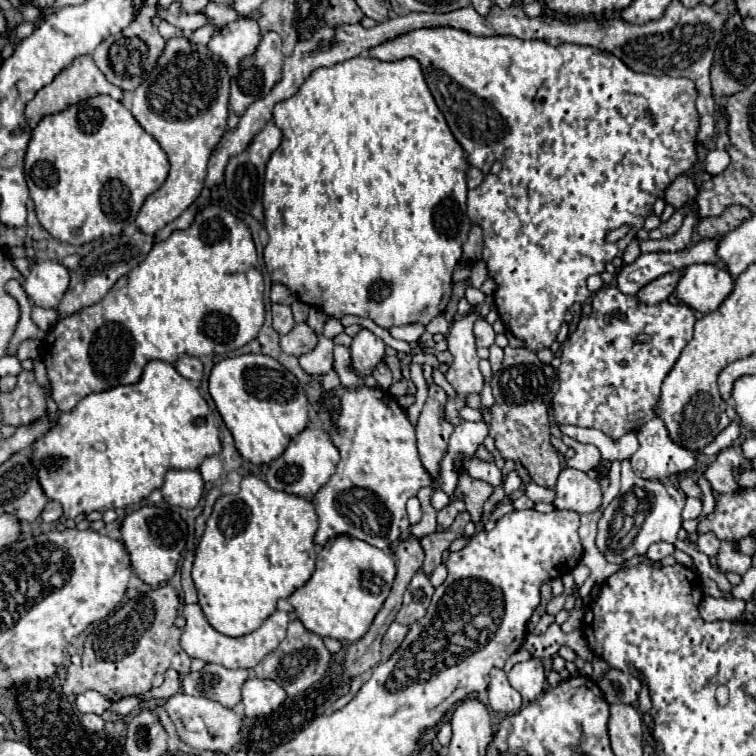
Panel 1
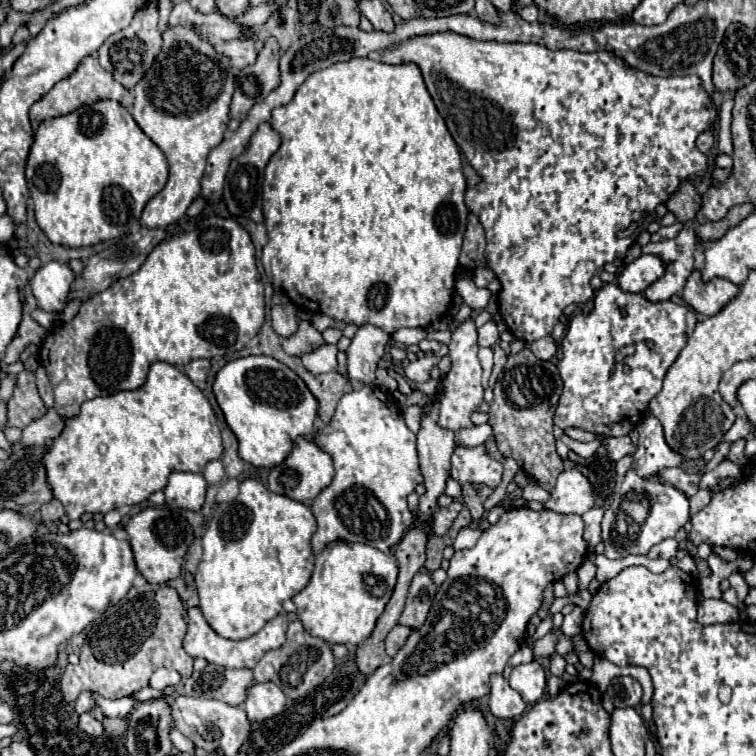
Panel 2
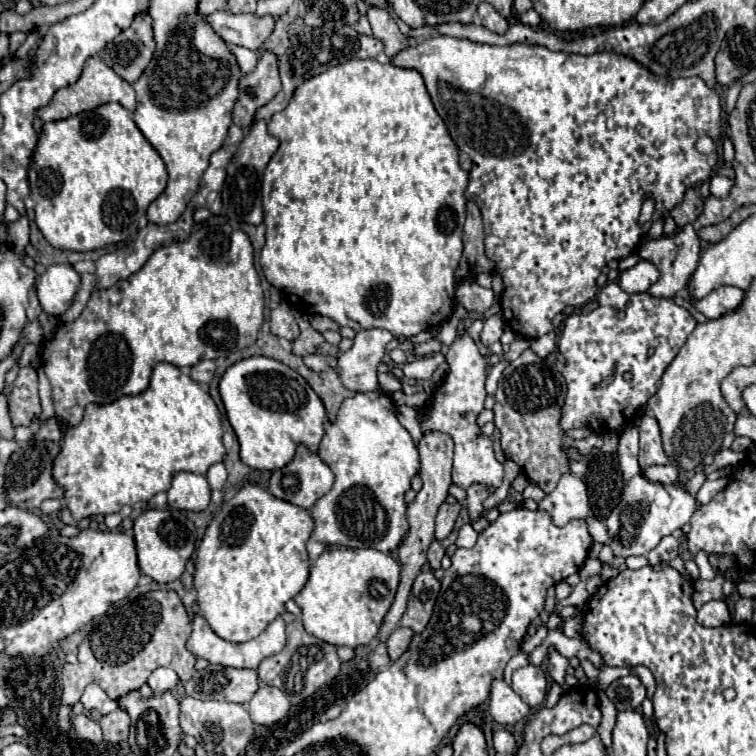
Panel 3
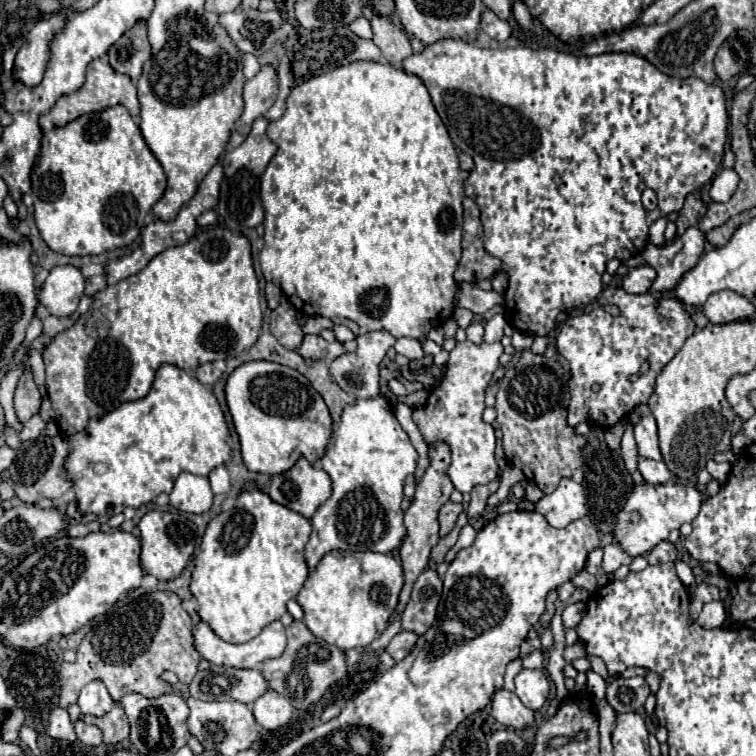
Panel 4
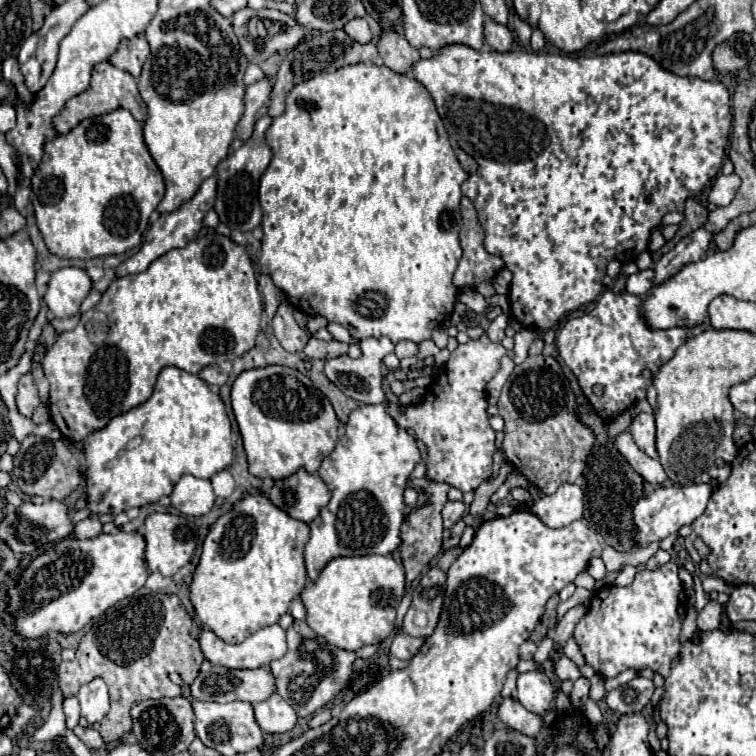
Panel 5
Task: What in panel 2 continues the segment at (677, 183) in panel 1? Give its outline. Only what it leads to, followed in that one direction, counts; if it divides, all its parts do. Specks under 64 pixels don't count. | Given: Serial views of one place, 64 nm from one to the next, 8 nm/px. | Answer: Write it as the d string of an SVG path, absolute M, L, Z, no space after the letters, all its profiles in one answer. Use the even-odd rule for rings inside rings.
M684 180L684 184L680 184L680 188L668 198L666 202L666 208L680 220L680 222L686 222L686 220L692 220L696 216L696 212L700 210L702 206L702 200L700 200L700 194L696 192L696 188Z

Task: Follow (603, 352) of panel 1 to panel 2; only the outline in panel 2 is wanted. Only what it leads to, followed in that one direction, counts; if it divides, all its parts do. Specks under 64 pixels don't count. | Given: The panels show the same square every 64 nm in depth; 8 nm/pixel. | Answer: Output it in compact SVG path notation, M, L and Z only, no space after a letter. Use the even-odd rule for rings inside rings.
M604 284L598 292L596 292L596 298L594 298L594 310L590 314L580 314L580 316L574 316L570 320L570 326L566 330L566 336L562 340L562 360L558 364L558 370L560 370L560 378L564 382L564 390L560 394L560 400L558 400L558 406L556 406L556 412L554 412L554 424L560 426L562 430L564 428L570 428L570 426L576 426L576 428L582 428L582 430L594 430L598 434L606 434L606 436L626 436L630 434L642 420L642 414L646 412L648 414L648 402L660 392L662 388L662 380L668 372L668 368L674 364L674 360L678 358L680 350L686 346L692 330L696 326L696 312L688 306L678 306L670 300L666 302L650 302L646 300L642 294L630 294L630 292L622 292L618 288L618 284Z

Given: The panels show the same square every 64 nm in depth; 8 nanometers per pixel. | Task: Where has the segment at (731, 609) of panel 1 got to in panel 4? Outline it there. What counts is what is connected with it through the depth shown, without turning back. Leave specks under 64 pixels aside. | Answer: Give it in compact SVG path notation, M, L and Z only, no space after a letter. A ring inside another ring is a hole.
M716 600L716 602L708 602L704 604L700 616L698 616L698 624L702 628L718 628L722 626L726 620L726 608L724 608L724 602L722 600Z

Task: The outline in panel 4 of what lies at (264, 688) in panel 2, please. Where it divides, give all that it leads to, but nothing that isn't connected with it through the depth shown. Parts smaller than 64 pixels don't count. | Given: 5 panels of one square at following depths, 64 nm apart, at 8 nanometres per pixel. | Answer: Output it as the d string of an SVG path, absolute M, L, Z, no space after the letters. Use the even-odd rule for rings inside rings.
M268 690L264 696L252 702L252 714L256 722L266 730L278 730L286 726L292 718L292 710L294 708L288 698L280 696L276 690Z

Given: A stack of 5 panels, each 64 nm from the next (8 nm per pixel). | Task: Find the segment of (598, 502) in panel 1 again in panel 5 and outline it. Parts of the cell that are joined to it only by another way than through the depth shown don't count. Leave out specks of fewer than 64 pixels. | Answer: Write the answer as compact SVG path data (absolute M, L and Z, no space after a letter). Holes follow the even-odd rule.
M564 482L554 494L540 496L532 508L536 516L544 520L550 528L564 528L574 520L582 518L584 512L584 494L580 486Z

